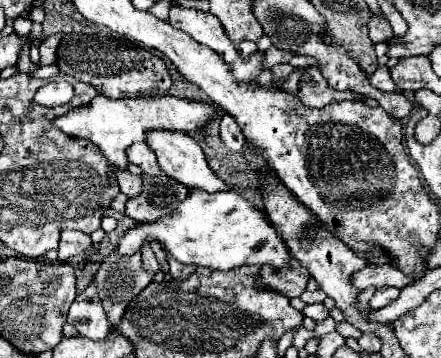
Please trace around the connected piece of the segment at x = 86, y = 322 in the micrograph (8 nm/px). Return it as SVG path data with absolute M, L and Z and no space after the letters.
M90 284L82 294L78 294L78 298L74 300L74 304L70 306L68 312L68 322L84 336L92 338L92 340L102 340L108 336L108 320L102 308L102 300L96 294L94 284Z

